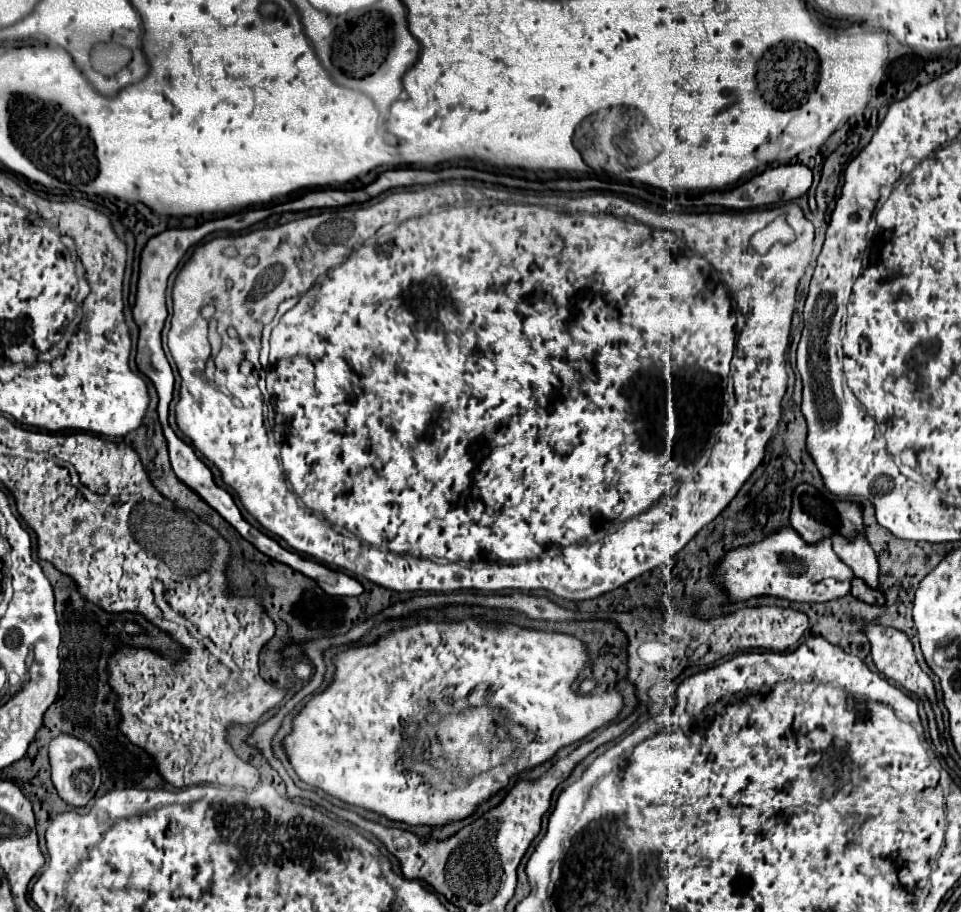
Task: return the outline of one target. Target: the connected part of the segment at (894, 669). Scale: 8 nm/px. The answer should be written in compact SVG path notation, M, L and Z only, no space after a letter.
M859 622L859 624L865 626L867 638L871 638L871 656L873 656L873 662L875 662L877 670L879 670L881 674L885 674L887 678L893 678L895 682L899 682L899 684L901 684L903 688L907 688L909 692L917 694L917 696L923 700L925 710L927 710L929 714L933 714L933 706L931 706L931 698L935 698L933 682L931 682L931 678L919 668L909 638L907 638L903 632L895 630L895 628L883 628L883 626L877 626L877 624L867 624L867 622Z

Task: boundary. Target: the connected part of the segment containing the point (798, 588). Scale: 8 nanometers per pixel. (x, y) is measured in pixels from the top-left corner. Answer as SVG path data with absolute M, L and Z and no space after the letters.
M793 528L779 530L775 538L765 538L755 546L745 546L743 550L727 552L727 556L721 560L721 566L715 568L715 582L725 588L731 602L743 602L765 594L785 600L795 600L795 602L829 602L847 596L851 590L851 580L853 580L851 568L847 568L833 552L829 538L825 542L819 542L819 546L807 546L803 540L797 538Z

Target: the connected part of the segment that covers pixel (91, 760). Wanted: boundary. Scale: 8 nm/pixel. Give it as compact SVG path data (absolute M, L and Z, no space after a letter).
M61 734L53 738L49 744L49 760L51 760L51 780L61 800L75 808L87 806L101 784L101 770L95 750L91 750L91 746L87 746L87 742L83 740L77 740L69 734Z

